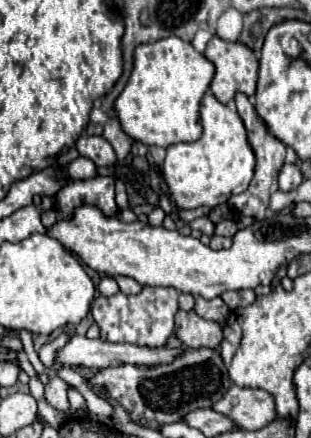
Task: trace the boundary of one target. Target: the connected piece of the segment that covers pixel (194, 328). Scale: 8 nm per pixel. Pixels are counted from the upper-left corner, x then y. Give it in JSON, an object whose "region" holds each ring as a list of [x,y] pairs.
{"region":[[[178,311],[176,315],[176,337],[190,349],[216,349],[222,339],[222,327],[216,321],[198,317],[194,311]]]}

